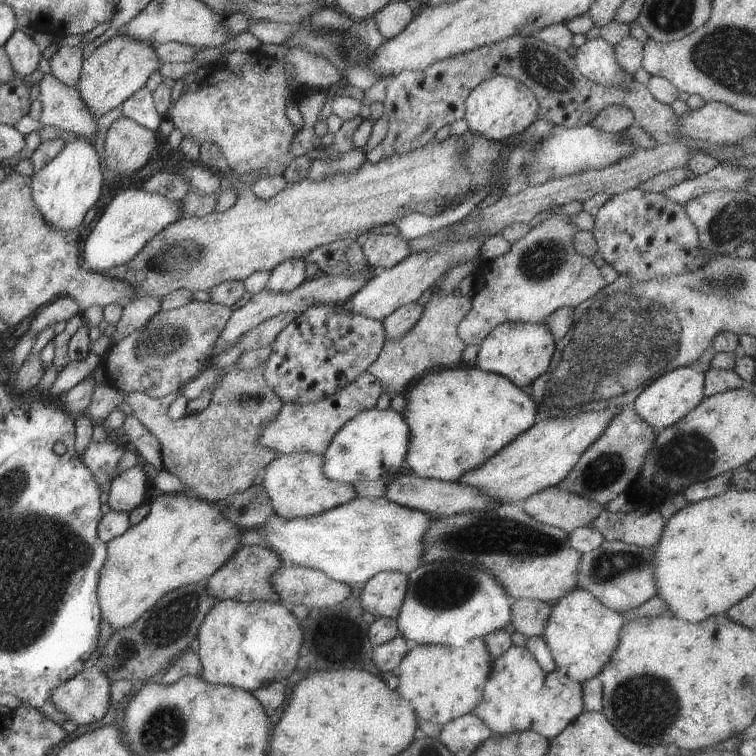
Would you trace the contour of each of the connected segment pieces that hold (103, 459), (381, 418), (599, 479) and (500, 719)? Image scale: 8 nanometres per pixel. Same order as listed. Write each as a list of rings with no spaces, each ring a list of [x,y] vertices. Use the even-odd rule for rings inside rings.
[[[110,439],[103,441],[90,441],[79,454],[79,459],[86,468],[95,476],[96,482],[103,492],[117,477],[120,458],[126,450],[118,442]]]
[[[371,408],[359,412],[336,431],[328,448],[323,452],[324,476],[343,483],[379,478],[390,480],[398,470],[402,472],[410,440],[410,429],[403,414],[392,408]]]
[[[626,405],[612,417],[603,433],[580,455],[578,462],[556,486],[606,506],[619,494],[626,492],[639,477],[645,454],[652,452],[655,438],[656,430],[636,414],[632,405]]]
[[[512,645],[504,654],[493,659],[488,687],[482,693],[480,704],[473,710],[494,734],[519,733],[530,729],[545,686],[545,672],[526,647]]]

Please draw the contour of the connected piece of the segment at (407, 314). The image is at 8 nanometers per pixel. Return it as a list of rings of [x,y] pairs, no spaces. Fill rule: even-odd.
[[[416,301],[397,308],[383,318],[382,324],[385,330],[386,341],[395,341],[402,338],[407,332],[410,332],[417,320],[422,316],[423,302]]]

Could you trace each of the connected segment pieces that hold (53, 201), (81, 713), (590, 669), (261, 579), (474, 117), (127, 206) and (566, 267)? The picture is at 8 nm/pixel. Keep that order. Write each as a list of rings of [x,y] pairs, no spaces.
[[[71,139],[42,170],[31,176],[31,193],[42,218],[61,231],[74,231],[83,227],[84,215],[100,198],[102,187],[107,185],[100,170],[100,156],[89,140]]]
[[[96,666],[82,669],[53,690],[51,701],[74,724],[94,724],[108,713],[111,682]]]
[[[576,588],[559,598],[551,605],[550,616],[547,618],[541,634],[554,659],[554,670],[560,670],[560,674],[568,674],[568,678],[572,678],[572,682],[580,682],[580,684],[600,675],[602,667],[609,661],[612,651],[618,646],[625,621],[623,614],[610,610],[587,590]]]
[[[261,545],[241,546],[232,553],[232,556],[215,573],[207,579],[207,591],[216,600],[237,600],[237,601],[278,601],[279,595],[269,583],[269,578],[284,564],[281,558],[274,554],[273,550]]]
[[[498,75],[481,82],[466,98],[465,119],[471,132],[499,141],[525,132],[539,118],[539,102],[525,84],[515,78]]]
[[[140,188],[118,189],[106,206],[100,220],[84,244],[83,264],[89,271],[104,273],[112,267],[132,260],[142,247],[163,228],[181,218],[180,201],[169,200],[162,194],[149,193]]]
[[[553,214],[550,218],[543,220],[540,224],[530,229],[523,238],[510,245],[506,254],[492,260],[478,260],[474,266],[474,295],[473,305],[470,312],[460,321],[457,328],[458,336],[467,344],[482,344],[482,341],[503,322],[529,322],[545,323],[547,318],[559,308],[576,308],[582,305],[588,298],[606,286],[601,269],[597,268],[592,258],[580,254],[573,243],[573,237],[578,234],[578,227],[571,221],[570,217],[575,214]]]

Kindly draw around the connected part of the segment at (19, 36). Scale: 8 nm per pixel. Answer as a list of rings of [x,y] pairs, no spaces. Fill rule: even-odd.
[[[16,29],[3,46],[8,53],[13,69],[20,77],[28,76],[38,70],[43,52],[32,36]]]

